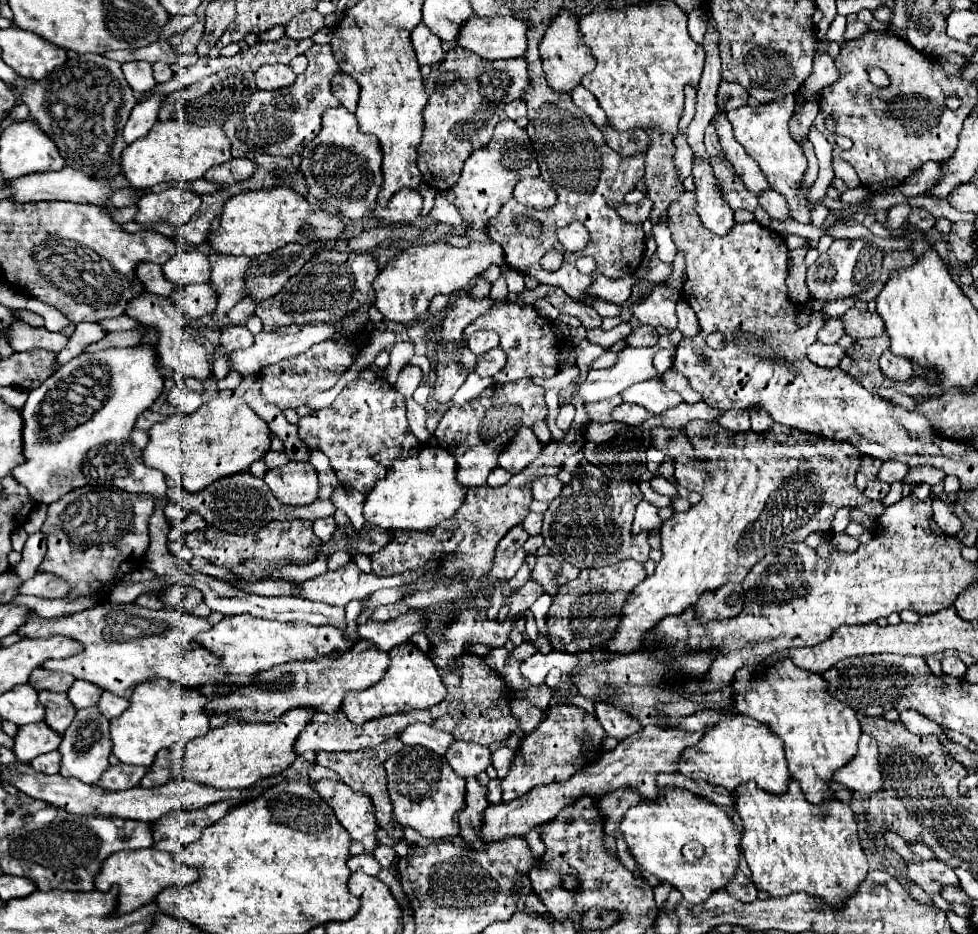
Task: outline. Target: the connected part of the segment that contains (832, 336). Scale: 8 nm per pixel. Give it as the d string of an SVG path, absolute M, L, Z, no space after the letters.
M830 318L818 332L818 342L822 344L836 344L844 336L844 326L840 318Z

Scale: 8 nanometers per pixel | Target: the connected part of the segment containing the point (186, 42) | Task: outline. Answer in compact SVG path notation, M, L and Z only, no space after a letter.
M198 22L198 24L194 24L192 28L188 28L188 30L180 32L180 34L174 34L174 36L170 38L170 44L172 44L172 48L178 50L180 54L192 54L192 52L196 52L196 44L200 42L202 34L204 34L204 24Z

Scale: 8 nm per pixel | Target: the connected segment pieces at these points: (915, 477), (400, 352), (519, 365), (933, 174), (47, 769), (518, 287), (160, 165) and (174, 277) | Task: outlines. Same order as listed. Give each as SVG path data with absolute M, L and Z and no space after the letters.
M914 466L914 468L910 468L910 472L908 472L908 482L912 482L912 484L918 484L918 482L926 482L926 484L930 484L930 486L936 486L938 482L942 482L944 480L944 476L946 474L942 474L942 470L938 470L938 468L934 468L934 466Z
M409 341L397 342L390 351L390 364L388 368L384 370L386 374L386 380L394 386L396 378L398 378L398 372L402 370L402 366L405 366L410 362L410 359L414 356L415 349L414 344Z
M496 302L484 316L476 318L464 334L470 336L476 332L476 328L494 330L500 336L500 348L506 352L506 366L494 376L494 382L514 382L522 378L552 378L558 372L558 356L562 350L562 344L558 342L556 334L551 330L552 322L536 312L530 304L520 302Z
M926 162L914 176L906 178L906 182L900 186L902 194L904 196L920 196L920 194L926 194L934 186L934 182L938 182L940 168L942 168L942 164Z
M56 750L56 752L48 752L48 754L42 754L42 756L34 758L30 764L32 764L34 770L38 770L38 772L42 772L42 774L58 774L58 770L60 770L60 760L62 760L62 756L60 756L60 752Z
M510 270L510 272L504 272L506 276L506 284L510 288L510 292L522 292L524 290L524 278L518 270Z
M178 120L156 122L146 138L140 138L124 148L122 172L136 188L152 188L160 182L194 182L206 174L208 168L232 160L230 142L222 126L194 126Z
M180 248L180 252L162 266L168 280L178 282L182 286L208 282L210 280L210 262L208 256L198 250Z

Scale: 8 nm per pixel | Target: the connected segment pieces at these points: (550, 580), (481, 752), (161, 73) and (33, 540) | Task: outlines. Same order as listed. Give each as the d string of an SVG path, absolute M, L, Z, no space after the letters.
M536 556L536 566L532 570L532 578L544 588L546 594L554 598L562 584L554 582L554 576L560 572L560 562L554 556Z
M456 740L450 746L450 750L446 752L444 758L454 768L454 772L460 774L462 778L478 776L488 766L492 766L492 752L490 752L490 748L480 746L480 744L472 744L472 742L468 744L468 742Z
M162 62L154 64L154 78L156 78L156 82L168 82L172 78L172 68Z
M42 532L30 534L28 542L26 542L26 546L22 550L22 562L16 568L12 568L12 572L16 572L16 576L22 582L30 580L36 574L38 566L42 564L44 554L46 554L46 538L44 538L44 534Z

